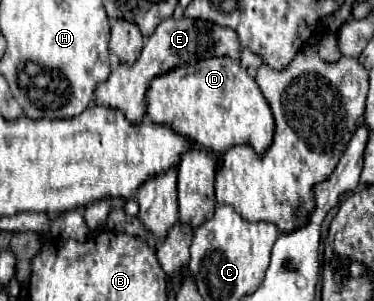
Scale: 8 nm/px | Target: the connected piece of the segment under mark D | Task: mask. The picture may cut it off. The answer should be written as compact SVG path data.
M213 57L195 65L175 67L149 83L149 91L145 93L147 117L153 123L173 127L177 133L215 155L245 141L251 143L257 153L263 153L273 141L275 121L255 83L255 75L256 69L244 69L229 57Z

